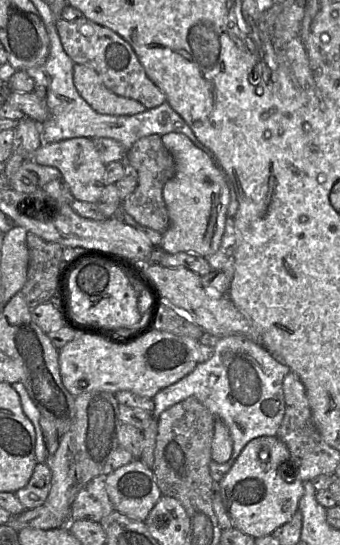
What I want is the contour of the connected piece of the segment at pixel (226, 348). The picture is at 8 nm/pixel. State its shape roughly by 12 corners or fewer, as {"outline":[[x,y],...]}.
{"outline":[[242,335],[153,398],[154,420],[195,397],[228,427],[232,455],[277,436],[291,369]]}

